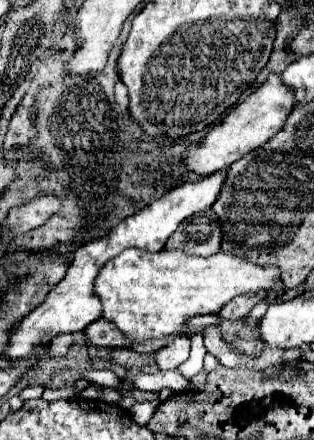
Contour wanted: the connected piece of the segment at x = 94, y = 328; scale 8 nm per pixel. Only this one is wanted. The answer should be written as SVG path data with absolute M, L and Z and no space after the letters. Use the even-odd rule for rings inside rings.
M98 318L84 332L86 332L88 344L94 344L94 346L110 346L110 348L126 348L126 346L130 346L128 336L124 332L120 332L116 328L116 324L106 320L106 318Z

